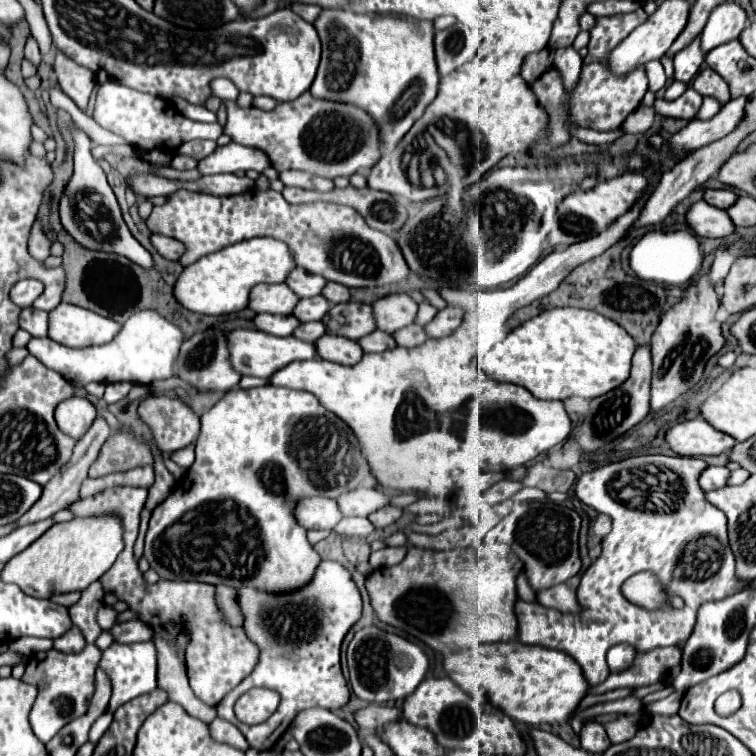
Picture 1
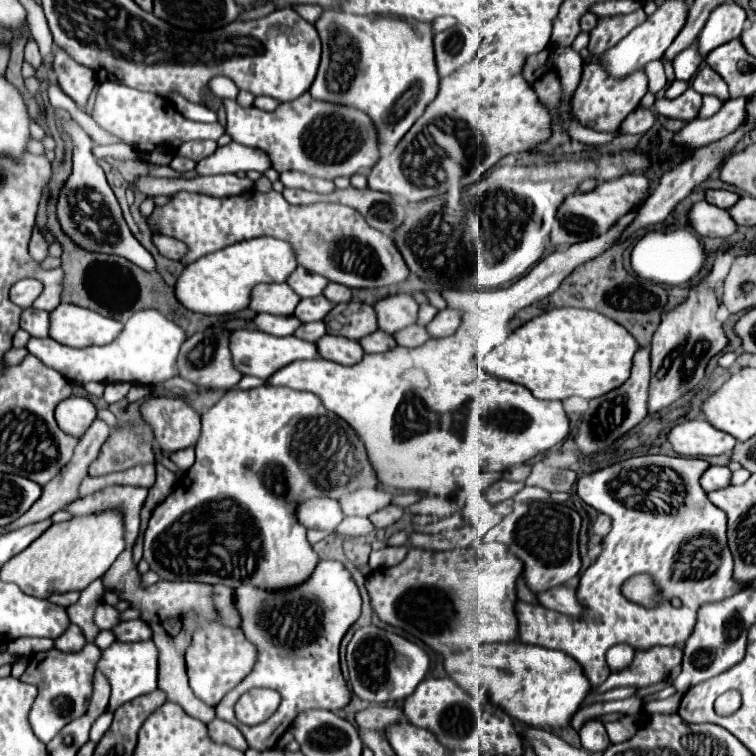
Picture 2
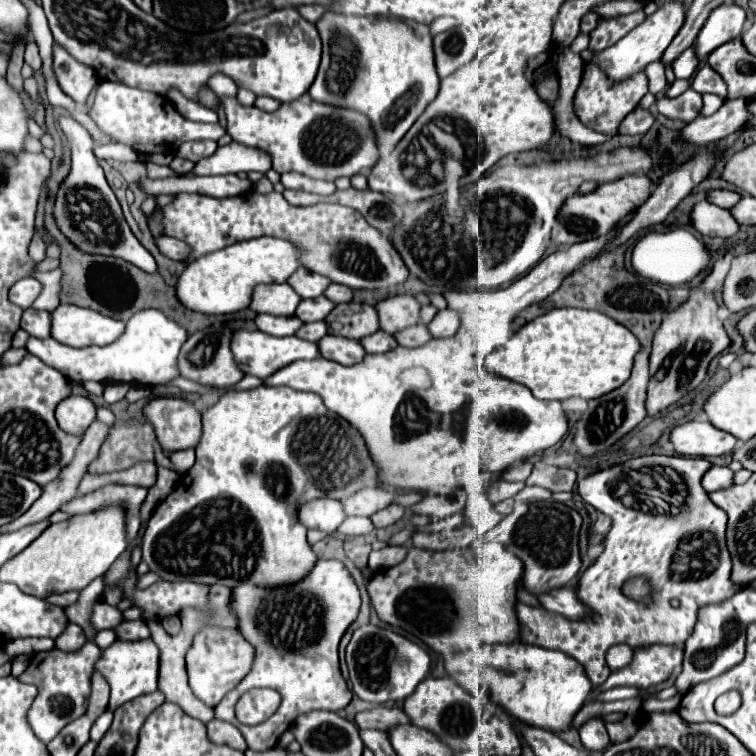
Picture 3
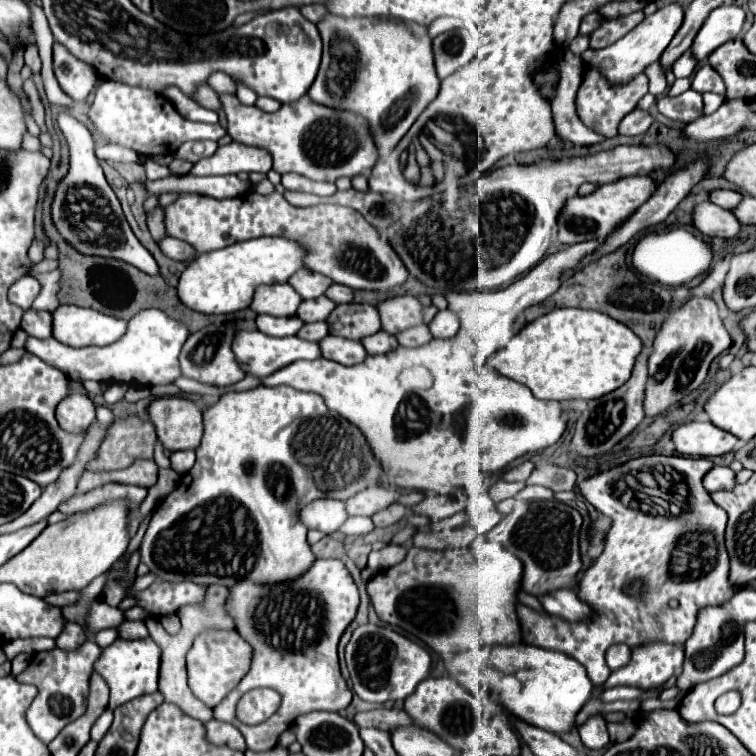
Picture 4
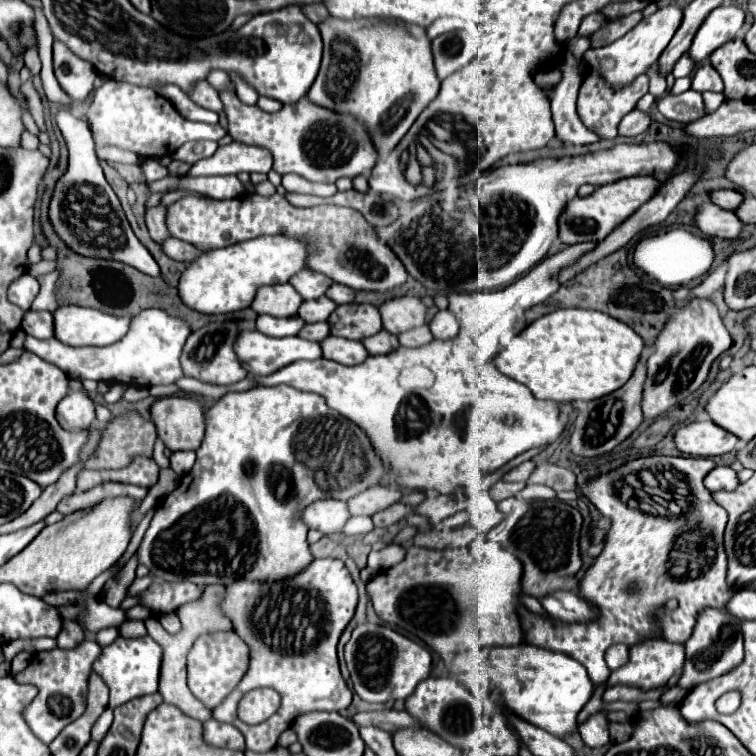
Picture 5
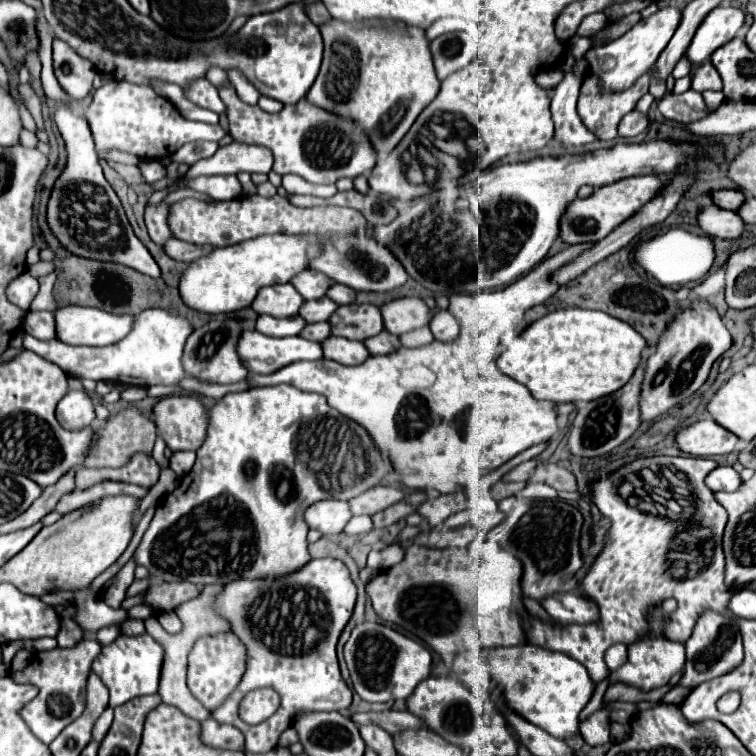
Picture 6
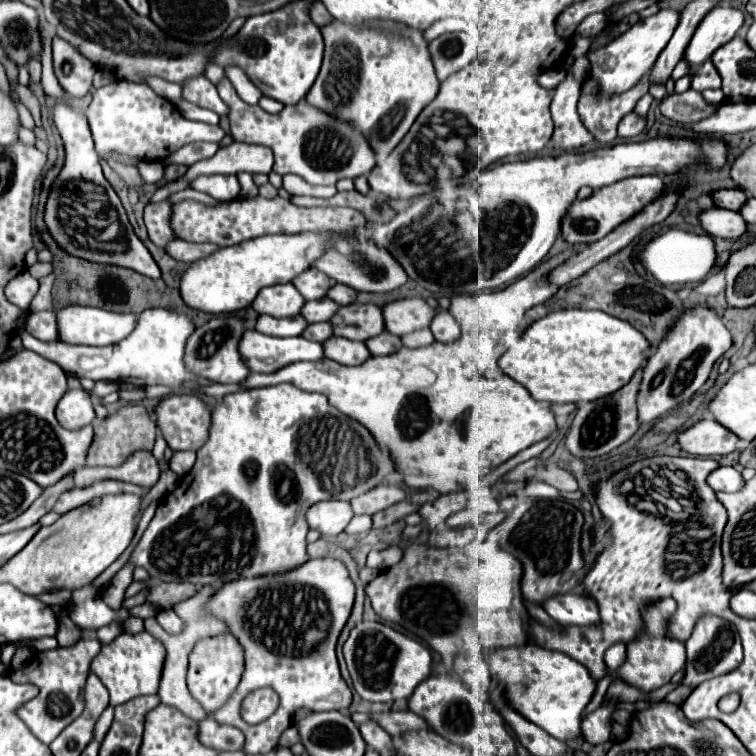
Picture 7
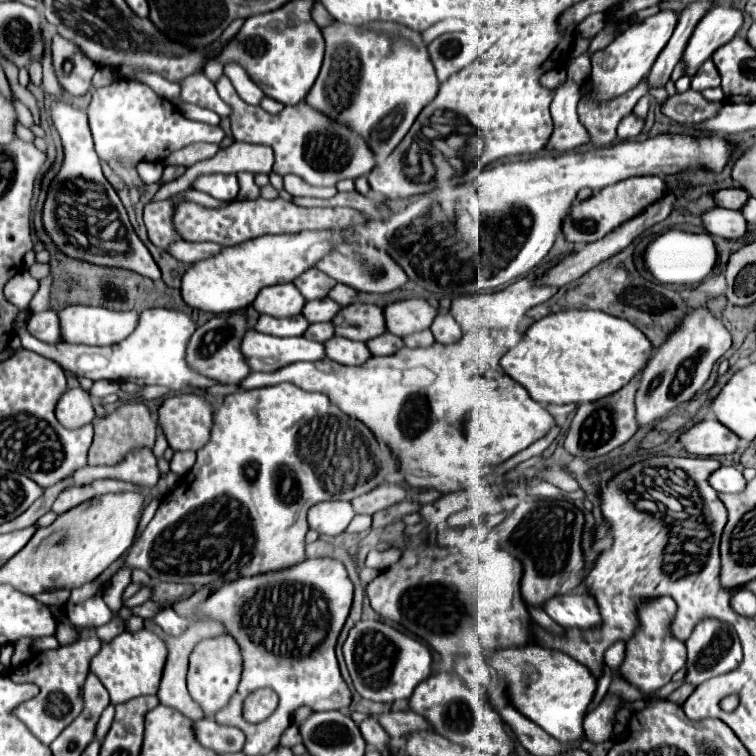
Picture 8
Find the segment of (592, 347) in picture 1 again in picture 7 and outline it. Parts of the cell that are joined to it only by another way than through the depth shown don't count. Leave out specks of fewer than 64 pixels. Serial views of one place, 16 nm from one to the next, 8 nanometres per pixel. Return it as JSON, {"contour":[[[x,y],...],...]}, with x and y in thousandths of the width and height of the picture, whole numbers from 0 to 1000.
{"contour":[[[738,410],[728,413],[720,421],[709,423],[696,439],[659,474],[661,489],[680,500],[683,505],[693,508],[704,526],[730,534],[749,534],[749,532],[783,532],[794,524],[804,524],[820,516],[831,503],[839,497],[841,487],[847,487],[854,476],[852,466],[860,460],[857,450],[831,426],[812,421],[794,410]]]}

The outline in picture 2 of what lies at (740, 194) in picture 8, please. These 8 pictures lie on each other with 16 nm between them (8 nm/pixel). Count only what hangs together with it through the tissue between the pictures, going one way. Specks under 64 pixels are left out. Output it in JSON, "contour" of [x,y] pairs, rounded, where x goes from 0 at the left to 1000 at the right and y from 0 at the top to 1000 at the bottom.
{"contour":[[[934,251],[934,267],[950,272],[950,275],[966,275],[968,270],[974,270],[979,259],[966,254],[966,251]]]}

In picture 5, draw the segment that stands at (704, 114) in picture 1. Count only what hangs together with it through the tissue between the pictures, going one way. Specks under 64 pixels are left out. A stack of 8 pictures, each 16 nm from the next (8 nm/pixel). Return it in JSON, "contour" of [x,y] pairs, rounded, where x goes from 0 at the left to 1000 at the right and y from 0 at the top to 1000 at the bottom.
{"contour":[[[931,122],[931,140],[934,140],[934,151],[942,151],[955,135],[958,135],[958,127],[955,124],[947,124],[947,122]]]}

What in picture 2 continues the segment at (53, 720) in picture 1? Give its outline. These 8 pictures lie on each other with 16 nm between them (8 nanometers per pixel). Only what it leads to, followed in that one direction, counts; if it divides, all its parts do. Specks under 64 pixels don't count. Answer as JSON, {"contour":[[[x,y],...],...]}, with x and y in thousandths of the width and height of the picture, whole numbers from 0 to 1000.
{"contour":[[[114,852],[106,862],[87,865],[69,857],[63,862],[50,862],[40,868],[37,884],[26,899],[50,910],[50,921],[40,939],[40,960],[58,984],[66,981],[90,955],[101,952],[114,942],[116,926],[122,921],[122,899],[132,865],[135,862],[127,852]]]}

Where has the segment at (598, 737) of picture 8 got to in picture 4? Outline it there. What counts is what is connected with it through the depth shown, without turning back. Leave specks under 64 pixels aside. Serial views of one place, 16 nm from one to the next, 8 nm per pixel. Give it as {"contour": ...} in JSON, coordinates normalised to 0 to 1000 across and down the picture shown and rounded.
{"contour":[[[783,947],[780,952],[775,952],[767,963],[767,976],[770,976],[770,984],[780,992],[794,992],[799,987],[807,984],[807,976],[804,976],[804,966],[802,966],[802,952],[796,947]]]}

